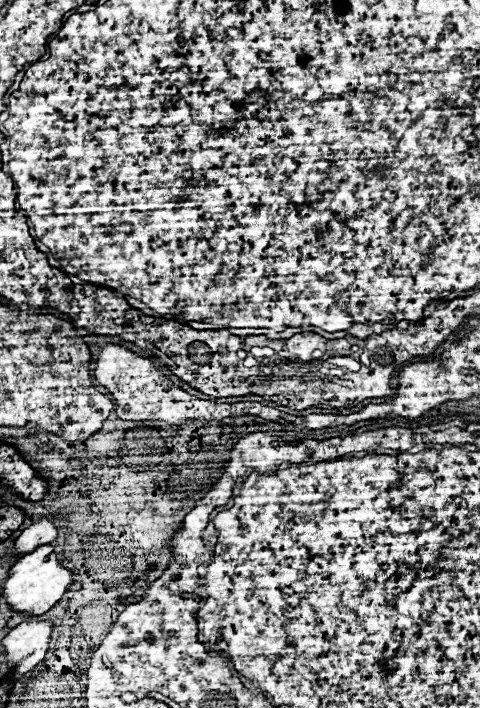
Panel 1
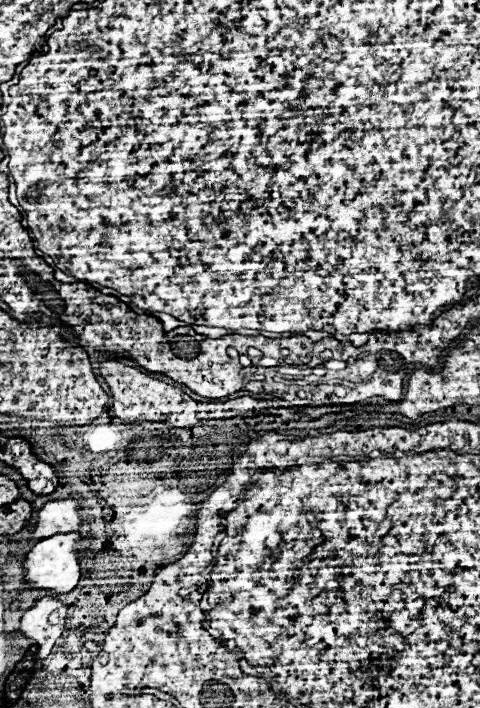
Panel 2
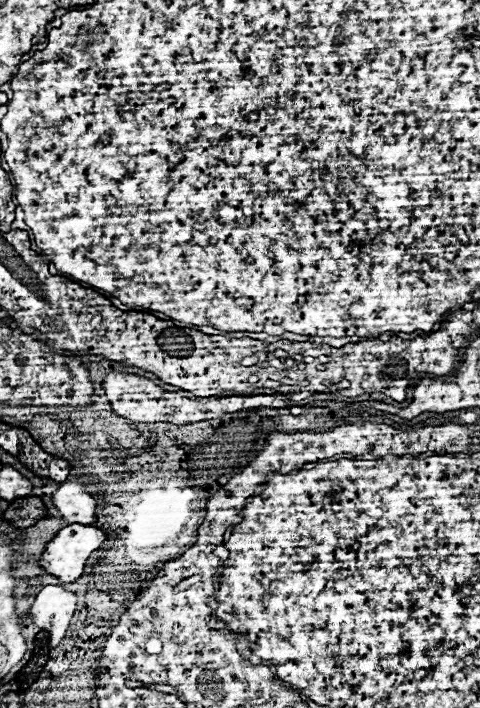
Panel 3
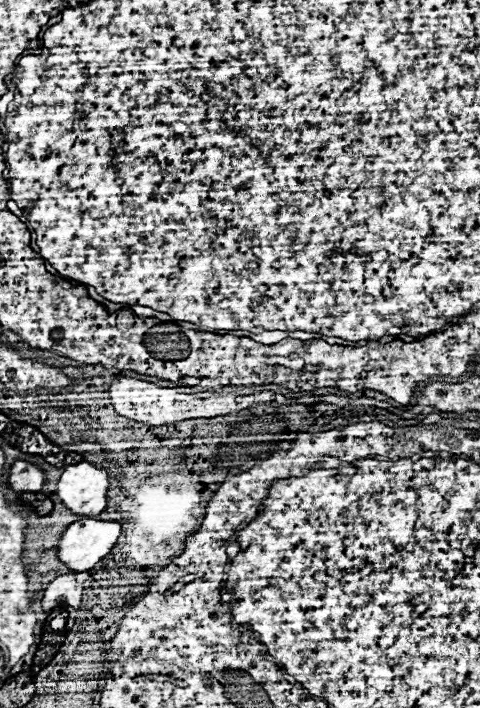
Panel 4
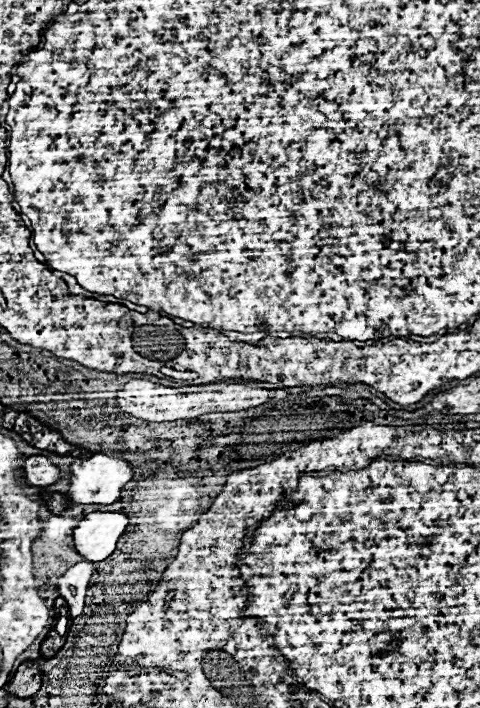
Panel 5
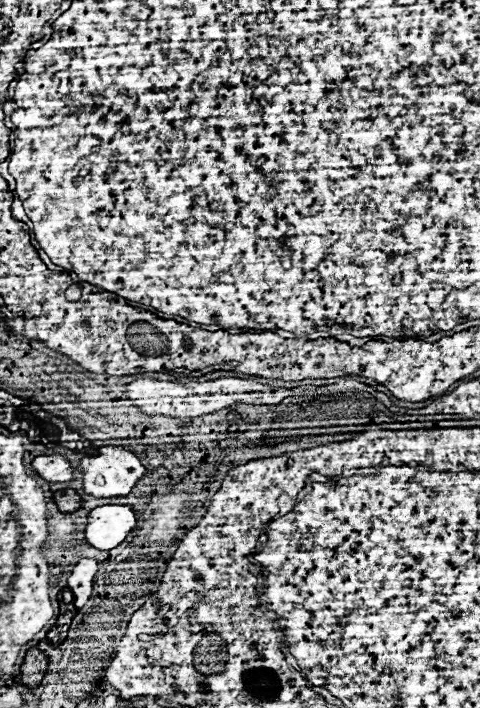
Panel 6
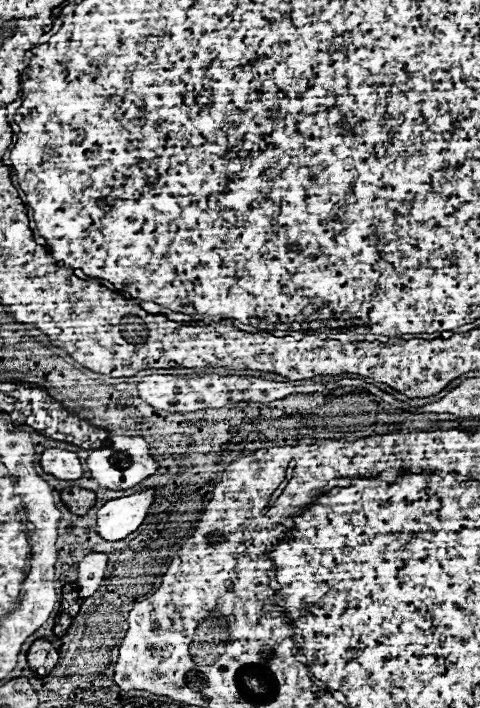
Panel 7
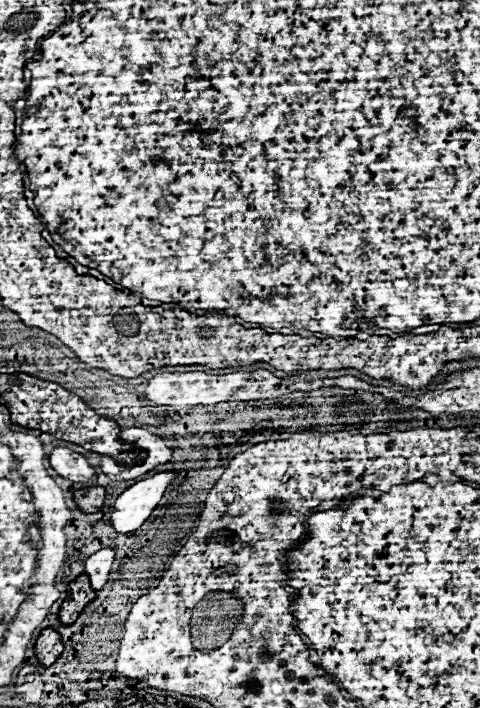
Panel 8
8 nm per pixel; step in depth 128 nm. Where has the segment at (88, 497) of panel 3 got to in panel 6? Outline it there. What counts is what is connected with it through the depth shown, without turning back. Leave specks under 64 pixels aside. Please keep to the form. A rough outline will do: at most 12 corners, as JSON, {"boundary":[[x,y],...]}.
{"boundary":[[102,446],[80,458],[82,492],[128,496],[146,474],[136,454]]}

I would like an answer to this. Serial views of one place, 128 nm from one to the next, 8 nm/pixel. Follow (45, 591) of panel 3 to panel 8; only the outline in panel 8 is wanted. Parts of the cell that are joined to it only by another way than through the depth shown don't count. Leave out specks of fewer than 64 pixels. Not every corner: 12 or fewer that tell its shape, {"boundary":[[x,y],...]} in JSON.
{"boundary":[[114,550],[86,560],[84,574],[96,592],[108,582]]}

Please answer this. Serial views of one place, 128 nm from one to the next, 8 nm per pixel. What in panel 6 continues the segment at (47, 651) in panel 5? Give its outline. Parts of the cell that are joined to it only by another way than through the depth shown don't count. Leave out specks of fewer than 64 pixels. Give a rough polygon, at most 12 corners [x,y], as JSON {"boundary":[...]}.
{"boundary":[[54,624],[48,640],[58,646],[66,640],[68,624]]}

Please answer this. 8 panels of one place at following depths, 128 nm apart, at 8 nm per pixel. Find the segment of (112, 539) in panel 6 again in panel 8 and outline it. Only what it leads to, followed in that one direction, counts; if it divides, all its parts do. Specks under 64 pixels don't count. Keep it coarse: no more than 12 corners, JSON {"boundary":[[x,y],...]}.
{"boundary":[[174,472],[124,490],[112,506],[112,528],[130,534],[158,506]]}

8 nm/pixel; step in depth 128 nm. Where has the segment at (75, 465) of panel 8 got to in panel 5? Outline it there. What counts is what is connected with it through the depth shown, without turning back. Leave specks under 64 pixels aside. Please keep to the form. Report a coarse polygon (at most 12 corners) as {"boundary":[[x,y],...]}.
{"boundary":[[46,456],[24,462],[24,482],[46,488],[60,478],[60,470]]}

